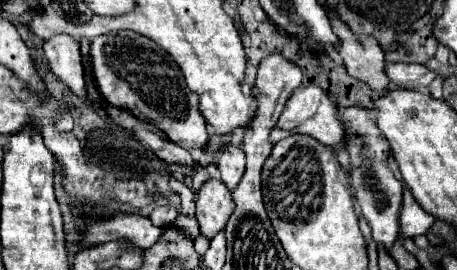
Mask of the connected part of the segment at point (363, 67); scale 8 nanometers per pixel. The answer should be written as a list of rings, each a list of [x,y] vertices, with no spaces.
[[[328,16],[332,30],[340,38],[336,50],[340,52],[346,72],[366,82],[372,90],[384,90],[388,86],[388,78],[384,74],[384,50],[380,48],[374,36],[356,36],[344,20],[336,20],[336,16]]]

